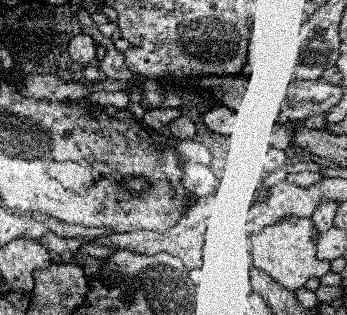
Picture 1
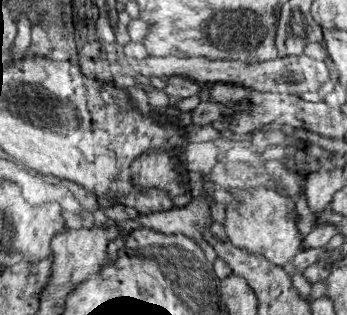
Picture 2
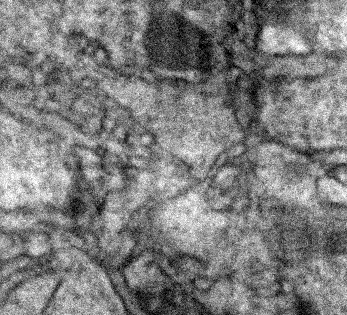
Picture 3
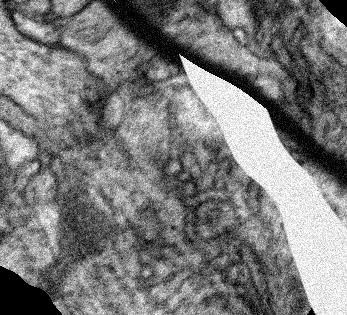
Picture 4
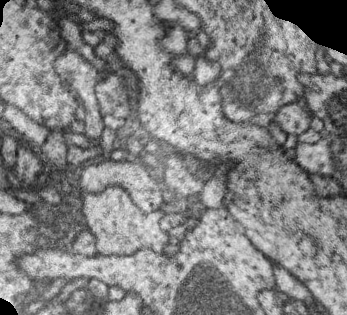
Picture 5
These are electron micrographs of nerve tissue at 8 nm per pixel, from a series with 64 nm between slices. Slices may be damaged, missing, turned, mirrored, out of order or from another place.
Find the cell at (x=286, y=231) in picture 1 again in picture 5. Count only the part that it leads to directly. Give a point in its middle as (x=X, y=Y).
(x=119, y=227)

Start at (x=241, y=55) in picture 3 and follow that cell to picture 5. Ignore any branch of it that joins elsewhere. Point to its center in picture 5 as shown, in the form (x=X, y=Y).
(x=293, y=119)

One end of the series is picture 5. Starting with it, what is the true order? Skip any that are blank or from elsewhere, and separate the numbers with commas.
5, 4, 3, 2, 1

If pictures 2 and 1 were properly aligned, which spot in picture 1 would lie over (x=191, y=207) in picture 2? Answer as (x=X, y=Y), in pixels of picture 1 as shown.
(x=182, y=225)

